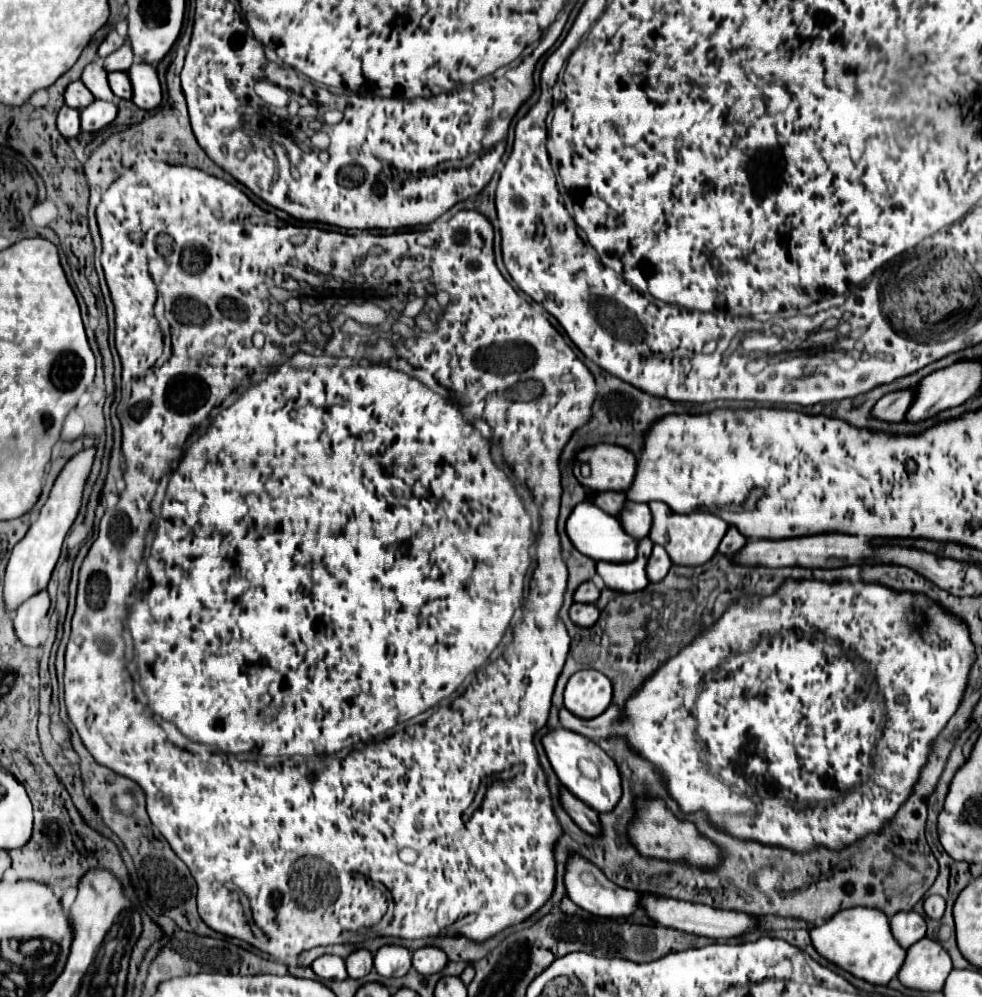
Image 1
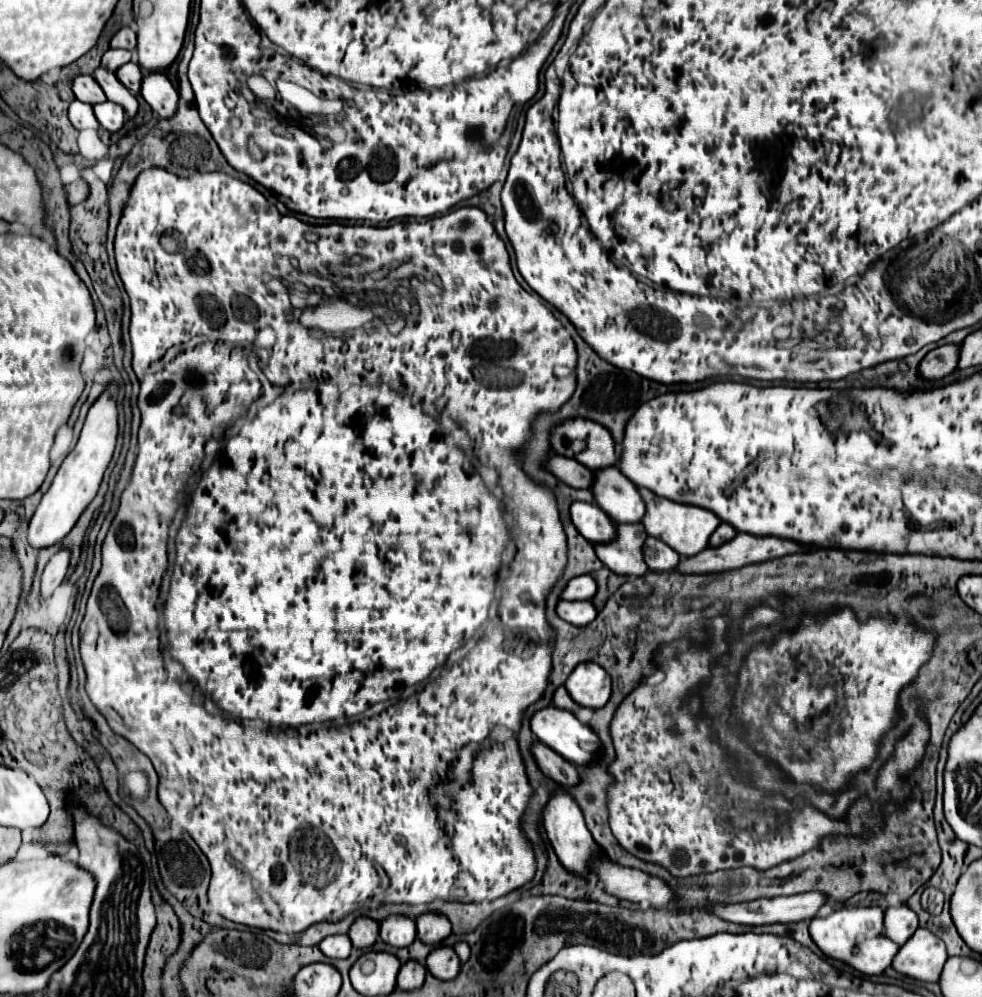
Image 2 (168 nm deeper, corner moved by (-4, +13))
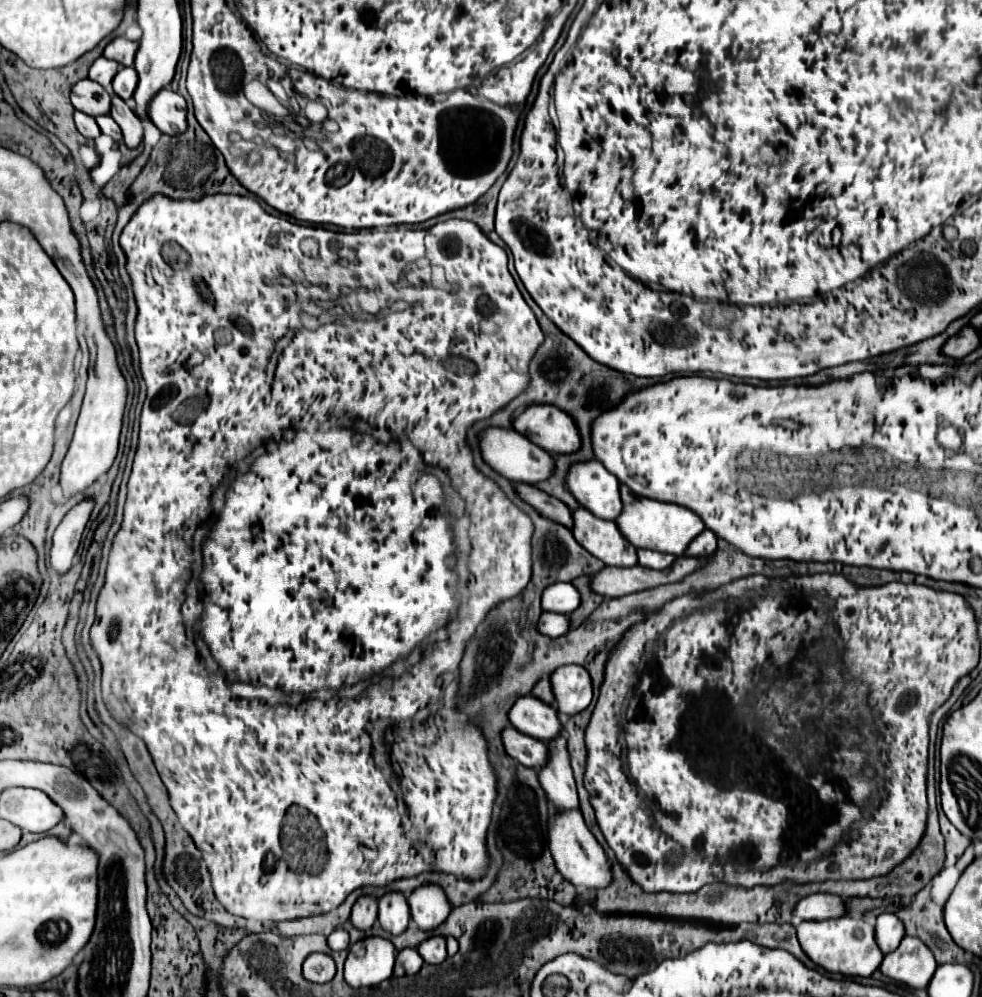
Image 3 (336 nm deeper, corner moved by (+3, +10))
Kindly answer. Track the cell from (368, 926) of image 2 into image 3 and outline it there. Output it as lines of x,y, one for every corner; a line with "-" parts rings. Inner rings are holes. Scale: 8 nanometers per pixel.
360,897
352,909
350,921
358,931
368,931
378,915
378,901
372,897

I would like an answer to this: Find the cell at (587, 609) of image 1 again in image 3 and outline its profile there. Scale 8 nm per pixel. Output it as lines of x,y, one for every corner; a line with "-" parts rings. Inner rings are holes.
542,613
538,629
542,629
548,637
560,637
570,631
570,619
564,613

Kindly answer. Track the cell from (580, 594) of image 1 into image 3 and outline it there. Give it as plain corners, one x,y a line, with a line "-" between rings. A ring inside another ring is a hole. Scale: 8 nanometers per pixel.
554,583
542,593
542,609
570,615
580,605
580,593
572,583

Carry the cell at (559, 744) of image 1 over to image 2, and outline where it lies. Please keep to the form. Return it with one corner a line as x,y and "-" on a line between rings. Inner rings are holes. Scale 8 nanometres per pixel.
547,706
531,716
531,730
543,744
553,748
565,760
577,764
579,768
585,768
593,760
593,756
587,756
579,742
599,738
587,724
581,724
571,712

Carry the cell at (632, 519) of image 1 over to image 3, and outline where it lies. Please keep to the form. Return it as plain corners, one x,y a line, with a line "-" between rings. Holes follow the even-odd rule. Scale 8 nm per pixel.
600,461
572,465
566,483
576,501
596,517
614,521
622,513
620,481

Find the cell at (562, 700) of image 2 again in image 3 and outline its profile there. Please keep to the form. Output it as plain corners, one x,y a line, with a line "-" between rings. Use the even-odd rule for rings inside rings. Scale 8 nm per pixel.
550,679
546,681
538,681
538,685
534,685
534,697
538,697
540,701
548,703
548,705
554,705
554,693
552,693
552,685
550,685

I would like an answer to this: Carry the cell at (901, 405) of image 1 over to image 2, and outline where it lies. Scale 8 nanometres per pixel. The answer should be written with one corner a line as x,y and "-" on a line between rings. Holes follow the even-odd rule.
943,344
943,346
931,350
919,364
919,374
927,380
947,376
949,372
953,372
957,368
959,350
961,350
961,344

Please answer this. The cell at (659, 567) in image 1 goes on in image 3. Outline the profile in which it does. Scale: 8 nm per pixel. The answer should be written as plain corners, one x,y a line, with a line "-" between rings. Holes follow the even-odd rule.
638,549
638,563
648,569
666,569
672,565
674,559
676,557
668,555
668,553
660,553
660,551
652,551
652,549

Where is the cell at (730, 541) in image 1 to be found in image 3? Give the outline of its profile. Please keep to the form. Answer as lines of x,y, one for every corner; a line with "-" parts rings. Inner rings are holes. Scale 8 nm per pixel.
704,529
686,549
686,555
692,555
692,557
708,557
710,553
716,551
716,541
718,537
710,531
710,529

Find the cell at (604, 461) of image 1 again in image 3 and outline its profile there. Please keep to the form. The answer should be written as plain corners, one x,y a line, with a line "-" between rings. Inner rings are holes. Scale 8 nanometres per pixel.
534,405
534,409
526,409
526,413
514,421
514,429
548,453
566,455
582,447
574,419
554,409
554,405

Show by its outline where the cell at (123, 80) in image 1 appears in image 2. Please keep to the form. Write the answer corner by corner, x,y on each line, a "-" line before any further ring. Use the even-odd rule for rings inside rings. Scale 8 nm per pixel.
127,62
127,64
123,64
115,74
117,74
117,78
119,78
133,94
139,94
143,72
141,72
141,66
139,66
137,62

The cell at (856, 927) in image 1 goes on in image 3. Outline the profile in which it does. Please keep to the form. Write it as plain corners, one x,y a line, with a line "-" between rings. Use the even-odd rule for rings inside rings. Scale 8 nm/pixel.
844,915
826,921
804,921
796,929
804,953
816,965
824,967
830,973
840,973
848,977
870,977
884,959
884,953
880,951
874,937
874,927
864,919
852,919

